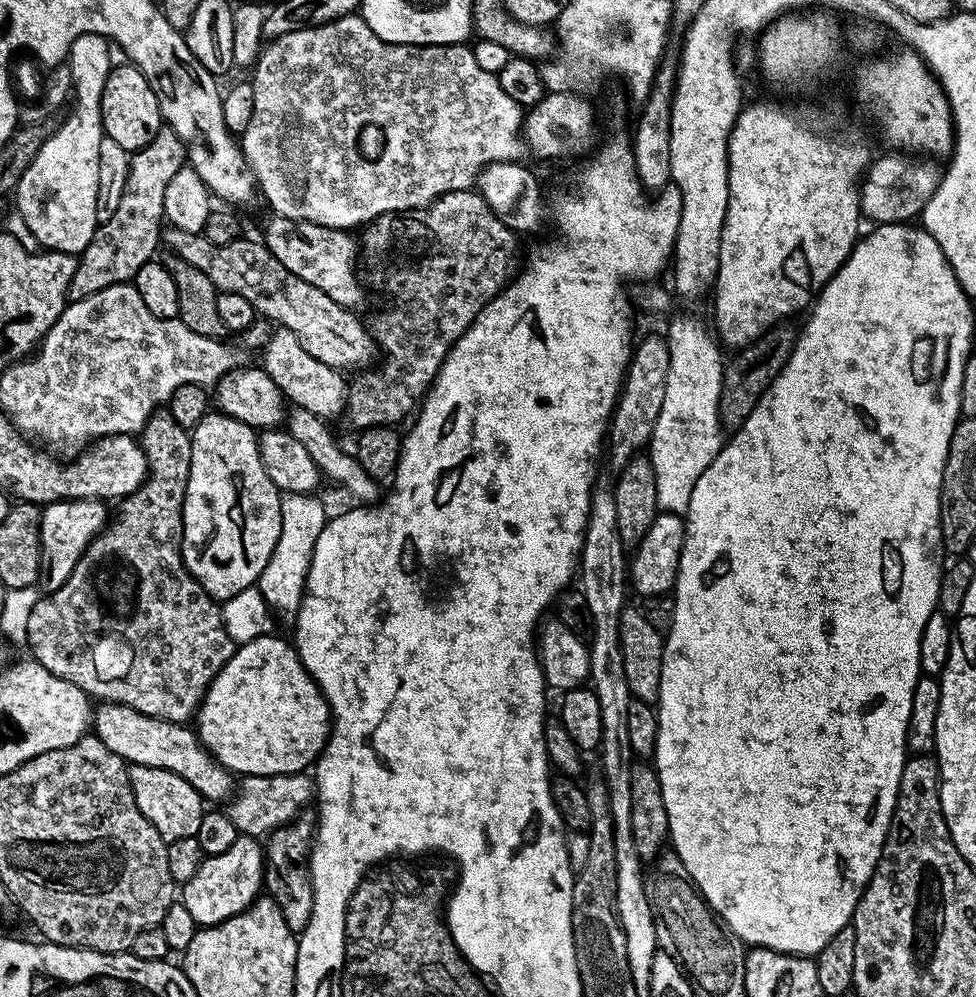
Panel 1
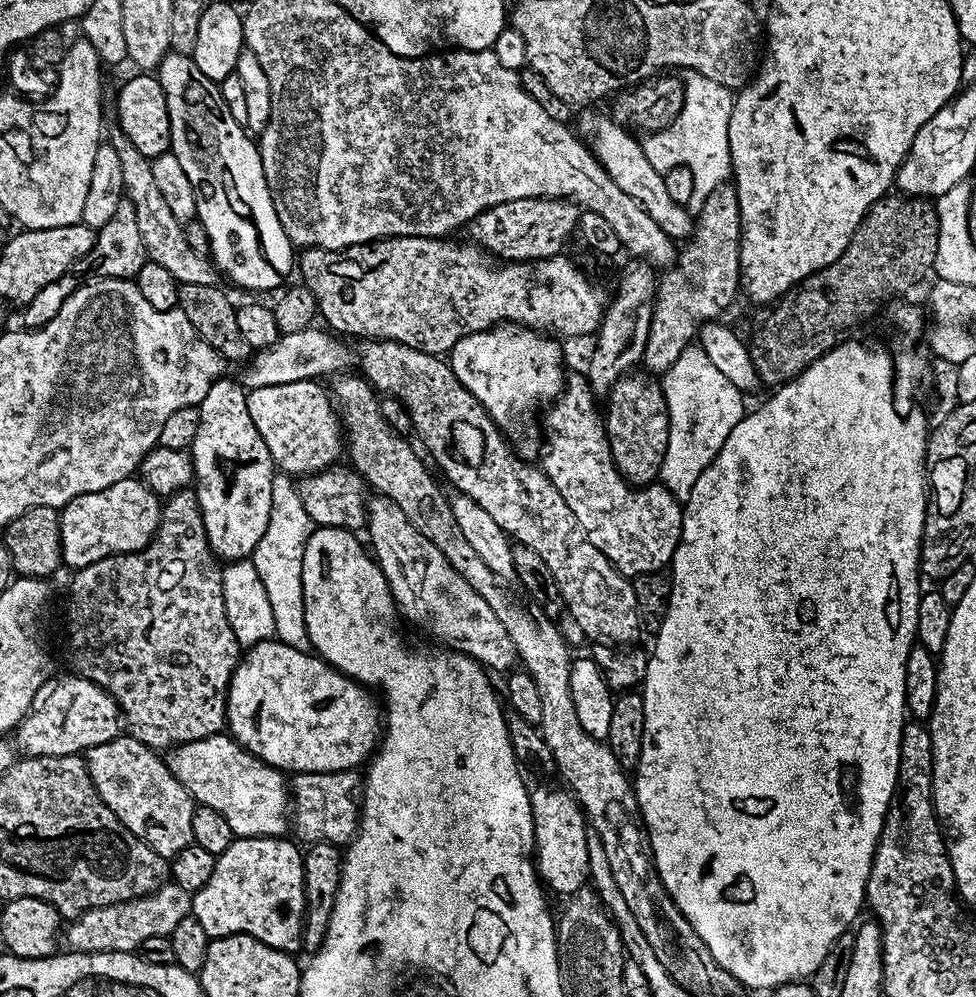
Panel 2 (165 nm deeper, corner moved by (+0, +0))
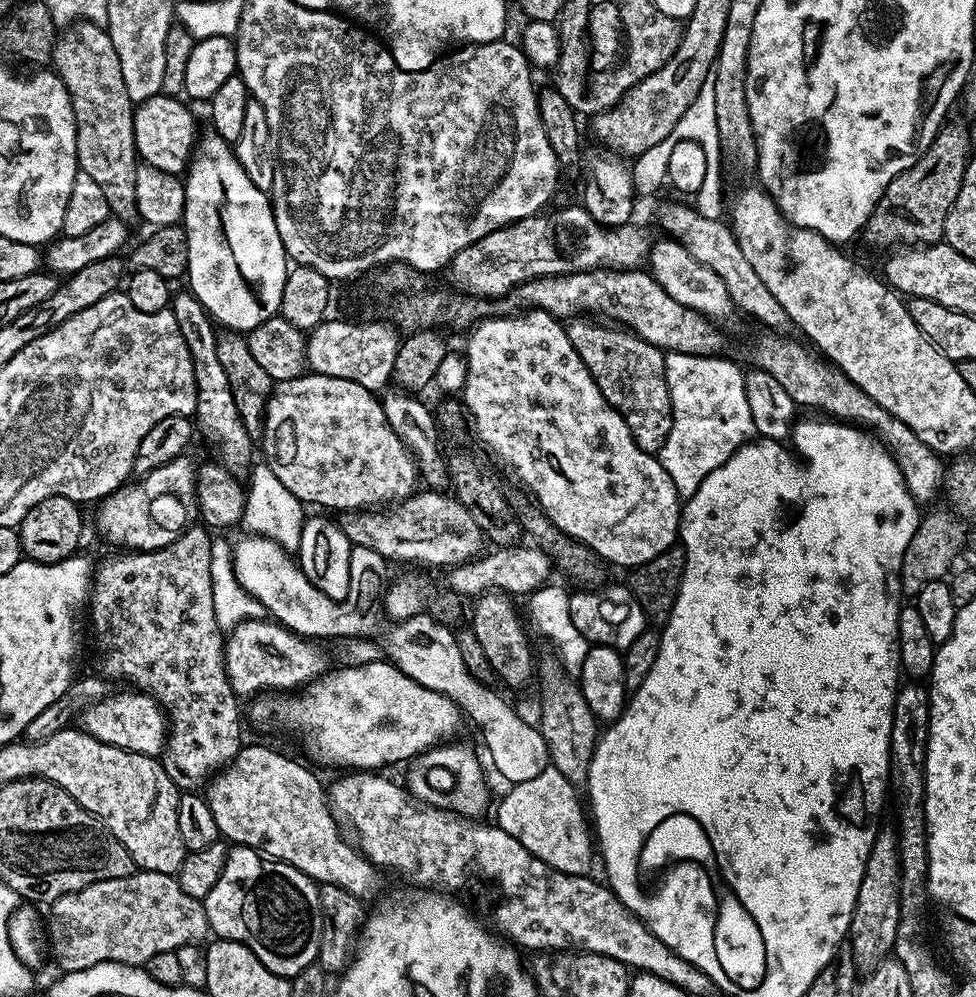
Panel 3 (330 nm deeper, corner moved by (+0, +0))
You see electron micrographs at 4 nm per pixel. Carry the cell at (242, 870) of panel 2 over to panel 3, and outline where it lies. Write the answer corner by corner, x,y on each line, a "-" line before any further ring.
232,846
214,890
202,901
206,910
208,927
221,940
242,942
262,962
279,976
293,977
306,970
306,966
317,963
320,943
324,933
324,915
320,905
320,890
317,881
311,880
302,870
281,860
273,860
253,848

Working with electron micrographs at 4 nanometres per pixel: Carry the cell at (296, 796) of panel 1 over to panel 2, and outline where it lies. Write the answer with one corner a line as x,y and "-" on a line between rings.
349,770
346,772
298,772
291,777
290,796
291,799
294,801
294,812
296,808
296,820
294,816
294,832
296,828
297,837
295,836
295,839
297,841
308,840
307,843
309,845
313,845
324,840
327,844
335,844
337,846
347,845
349,841
351,841
358,827
358,776
356,775
357,773
355,771

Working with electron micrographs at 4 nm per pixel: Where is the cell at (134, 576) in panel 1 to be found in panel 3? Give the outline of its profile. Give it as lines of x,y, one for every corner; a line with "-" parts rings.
189,526
185,528
184,533
174,543
165,548
158,548
155,552
133,551
131,554
124,554
128,556
116,556
113,560
106,561
101,568
99,565
94,572
92,594
90,597
90,617
92,616
92,628
96,631
96,652
100,655
101,669
99,668
99,671
105,677
111,678
116,682
122,679
123,676
129,676
130,679
136,680
135,687
139,691
147,692
148,695
153,696
156,703
170,713
170,731
166,745
166,757
168,756
166,767
168,769
168,777
181,790
200,790
200,787
203,789
206,782
211,781
217,773
227,768
235,760
242,747
242,741
240,741
240,716
242,720
242,708
240,712
241,701
238,699
236,691
230,686
228,671
224,669
226,636
218,626
218,618
214,614
214,590
212,589
210,568
213,537
210,535
207,527
196,527

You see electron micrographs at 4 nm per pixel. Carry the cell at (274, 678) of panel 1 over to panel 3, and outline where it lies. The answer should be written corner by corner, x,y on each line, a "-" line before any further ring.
387,659
372,660
357,668
329,671
299,694
261,694
251,701
252,709
246,716
260,728
285,728
288,732
301,732
308,736
314,751
325,756
342,770
384,770
387,764
415,761
430,749
457,739
462,713
450,697
427,689
411,680

